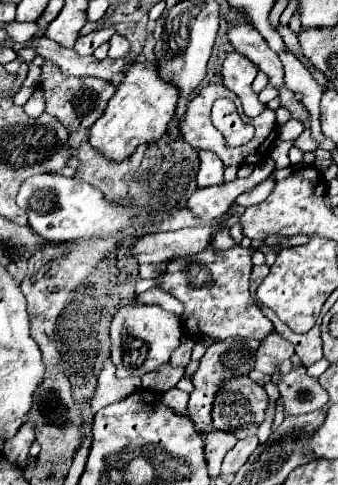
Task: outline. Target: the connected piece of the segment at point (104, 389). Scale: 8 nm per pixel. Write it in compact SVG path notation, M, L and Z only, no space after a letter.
M107 359L103 365L103 371L97 379L97 389L95 395L91 399L91 409L93 413L97 413L101 407L123 399L131 393L135 393L135 389L141 387L141 379L139 377L129 377L129 379L117 379L115 377L115 367L111 365L111 361Z

